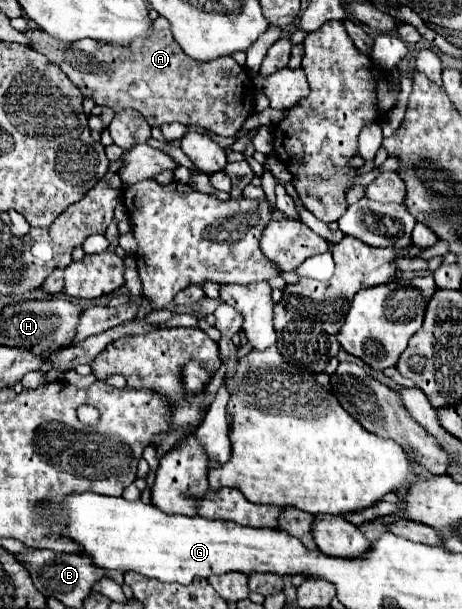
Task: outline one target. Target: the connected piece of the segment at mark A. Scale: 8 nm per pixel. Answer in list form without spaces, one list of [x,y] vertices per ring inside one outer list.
[[[158,17],[150,33],[142,41],[134,41],[130,49],[98,45],[98,41],[90,39],[62,43],[40,29],[28,29],[24,35],[30,39],[32,49],[60,65],[68,79],[82,89],[84,97],[92,97],[98,105],[110,107],[112,111],[136,109],[150,127],[178,121],[182,125],[200,125],[216,135],[234,137],[254,113],[254,97],[242,95],[242,79],[248,77],[246,69],[232,57],[220,57],[208,63],[190,59],[174,41],[164,17]]]

